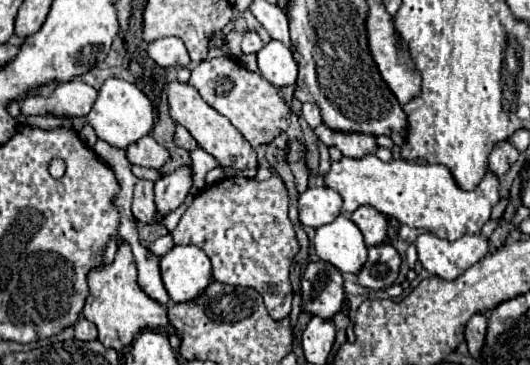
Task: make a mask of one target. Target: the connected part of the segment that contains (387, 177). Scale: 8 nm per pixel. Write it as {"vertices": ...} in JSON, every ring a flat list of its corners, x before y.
{"vertices":[[366,155,362,159,342,157,342,161,332,163,324,181,330,189,342,195,342,213,352,213,362,205,370,205,382,215,394,217,408,227,428,229,448,241,454,241,466,233,476,235,482,229,482,225,490,219,492,207,500,201,502,185,502,179,488,171,476,189,464,191,456,185,446,165,420,165,404,159,384,163,376,155]]}

